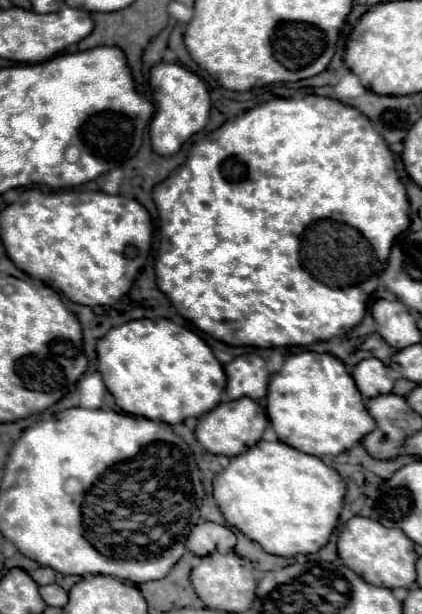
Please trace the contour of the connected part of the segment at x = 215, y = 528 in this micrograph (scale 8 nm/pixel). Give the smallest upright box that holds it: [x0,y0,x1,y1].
[185,522,235,556]

